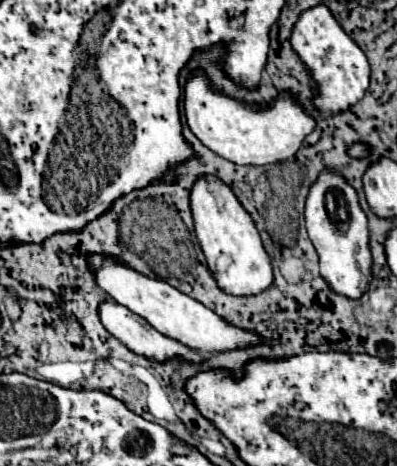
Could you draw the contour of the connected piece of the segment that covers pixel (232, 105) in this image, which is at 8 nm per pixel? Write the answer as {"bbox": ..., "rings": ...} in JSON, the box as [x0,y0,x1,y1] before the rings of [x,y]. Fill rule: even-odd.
{"bbox":[185,72,315,164],"rings":[[[193,72],[191,78],[187,80],[185,86],[185,116],[187,116],[187,124],[191,126],[193,134],[205,144],[209,146],[215,154],[235,162],[235,164],[271,164],[271,162],[283,162],[287,158],[291,158],[303,144],[305,136],[309,132],[313,132],[315,128],[315,120],[311,116],[305,114],[305,110],[301,106],[297,106],[297,102],[291,98],[289,92],[283,92],[281,96],[277,96],[275,104],[271,104],[269,108],[261,108],[261,106],[245,106],[235,98],[227,98],[219,92],[215,92],[207,78],[201,72]]]}

